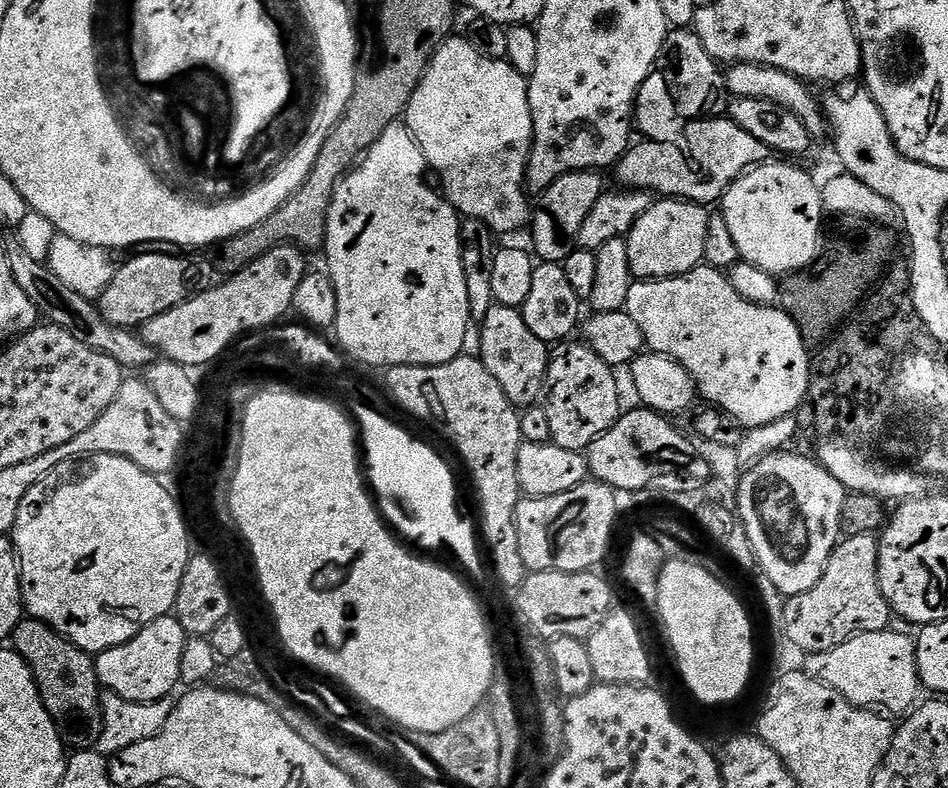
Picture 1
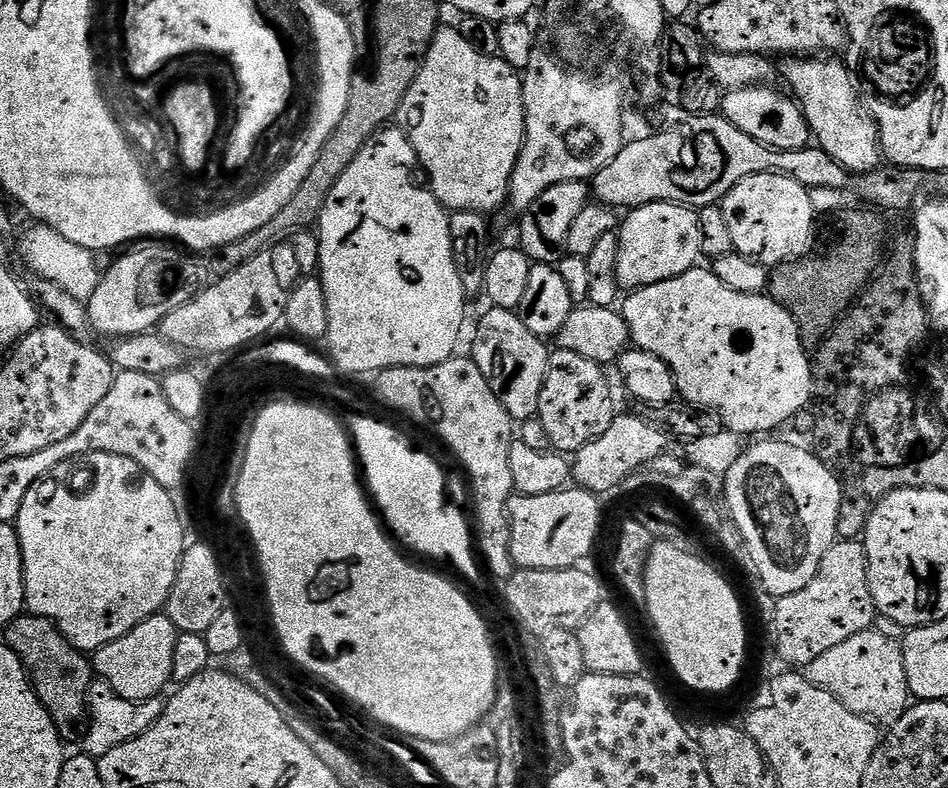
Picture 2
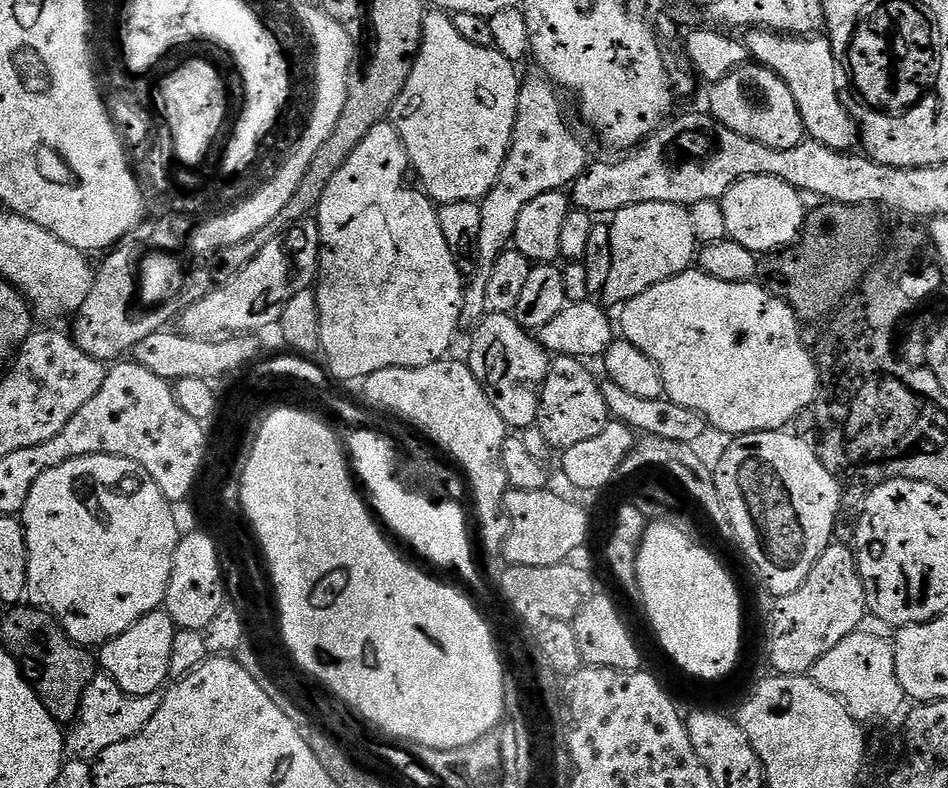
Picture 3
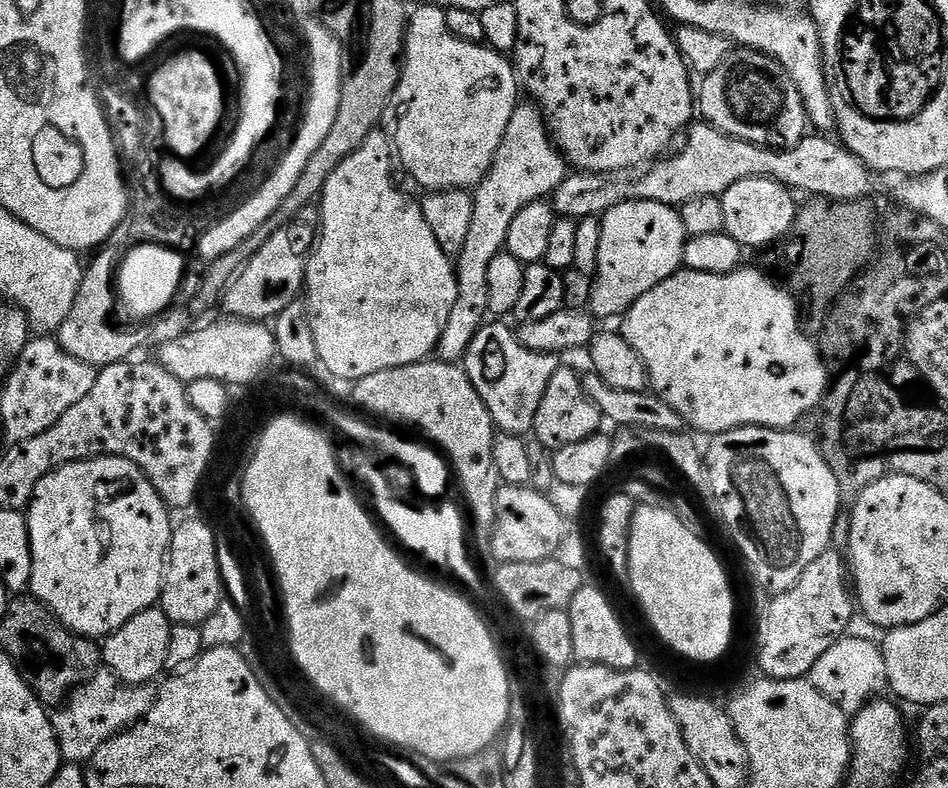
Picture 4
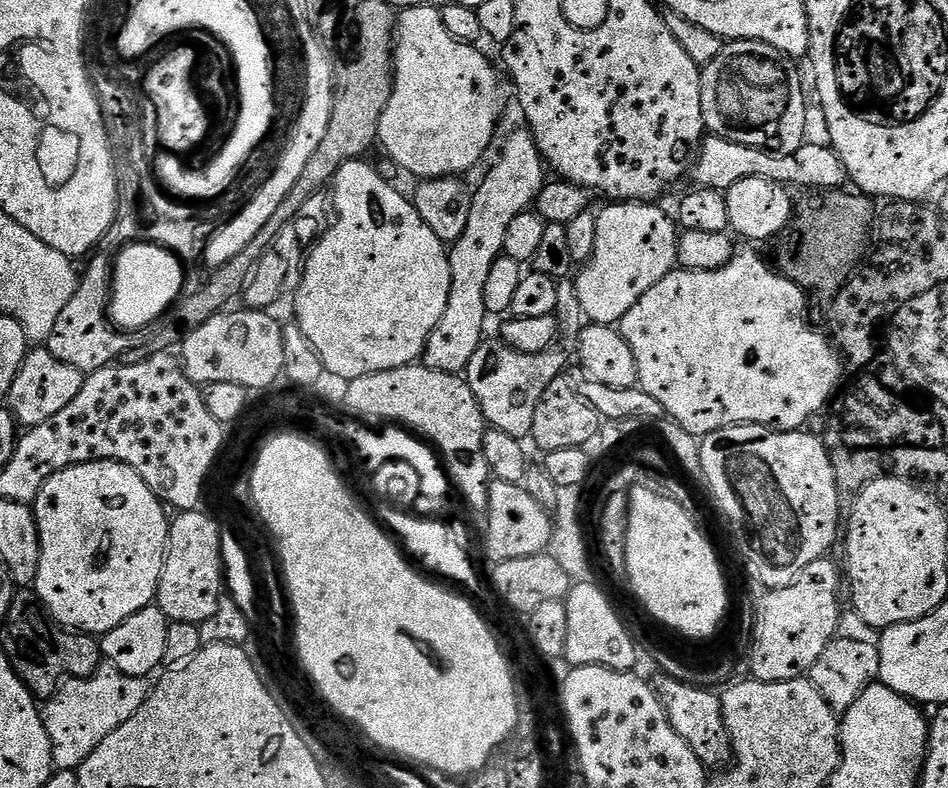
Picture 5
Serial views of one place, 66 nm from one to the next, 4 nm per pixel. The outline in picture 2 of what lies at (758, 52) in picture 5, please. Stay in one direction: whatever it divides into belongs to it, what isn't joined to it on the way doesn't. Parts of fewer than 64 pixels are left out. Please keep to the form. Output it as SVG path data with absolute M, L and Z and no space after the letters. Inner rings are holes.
M753 86L723 93L722 115L724 119L734 126L738 126L738 130L742 130L742 134L750 134L750 138L771 148L798 150L809 147L808 123L802 114L800 105L791 95L785 94L783 91L781 91L782 93L775 92L776 90L772 86Z

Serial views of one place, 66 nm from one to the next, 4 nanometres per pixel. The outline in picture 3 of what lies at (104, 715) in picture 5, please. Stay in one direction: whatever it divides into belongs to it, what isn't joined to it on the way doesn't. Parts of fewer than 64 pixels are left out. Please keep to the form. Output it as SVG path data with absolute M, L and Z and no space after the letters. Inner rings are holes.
M97 674L90 686L82 694L82 702L75 720L66 732L66 752L69 757L78 760L95 761L102 750L114 746L117 742L126 742L126 738L134 738L158 714L158 706L162 706L164 692L131 696L123 692L109 676Z

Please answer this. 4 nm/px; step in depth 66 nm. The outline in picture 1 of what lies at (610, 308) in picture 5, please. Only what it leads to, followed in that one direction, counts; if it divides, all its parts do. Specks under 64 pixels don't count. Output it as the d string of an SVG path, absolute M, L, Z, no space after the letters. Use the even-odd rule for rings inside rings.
M675 198L657 199L642 214L634 226L628 231L628 254L630 270L636 280L669 280L672 276L681 276L701 267L706 246L706 226L708 225L709 209L703 204L693 204L687 200Z

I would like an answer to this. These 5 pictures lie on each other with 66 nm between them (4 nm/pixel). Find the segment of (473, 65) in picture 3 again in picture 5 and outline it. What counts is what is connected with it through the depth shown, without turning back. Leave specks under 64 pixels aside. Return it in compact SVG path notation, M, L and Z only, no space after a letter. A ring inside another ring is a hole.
M429 2L426 6L414 6L413 8L405 8L399 13L396 22L396 34L394 37L394 75L392 78L392 93L390 94L390 102L386 106L386 110L382 114L382 122L380 123L380 134L378 137L379 147L388 151L388 156L400 168L405 168L410 175L416 176L420 180L433 180L439 176L459 176L463 177L464 172L468 172L484 155L488 152L488 147L492 144L492 139L496 136L496 127L500 124L500 119L504 116L504 111L508 108L508 100L510 104L510 84L506 79L505 73L499 67L495 68L482 53L479 52L476 44L467 44L458 38L453 38L446 26L442 22L442 14L440 9L435 8Z

